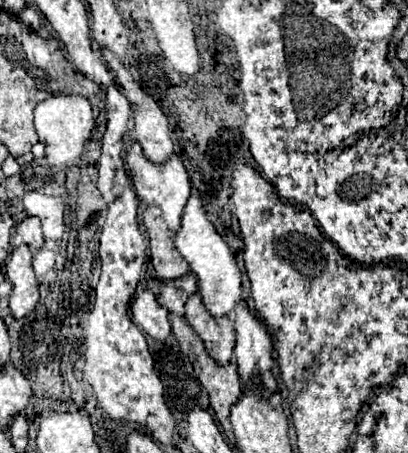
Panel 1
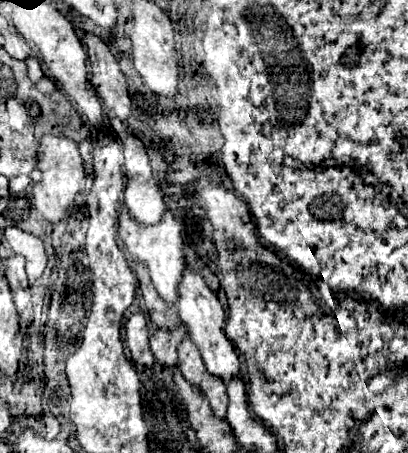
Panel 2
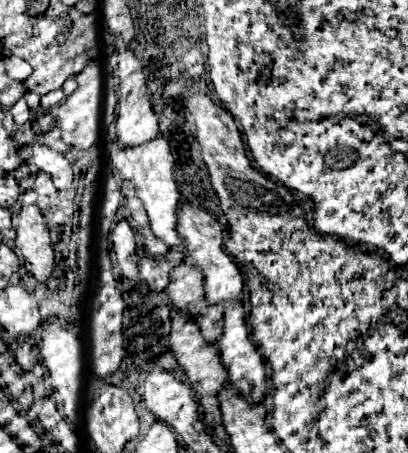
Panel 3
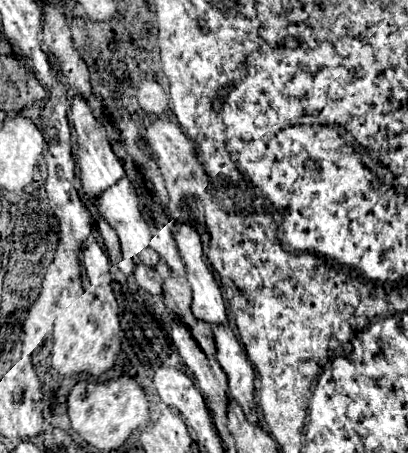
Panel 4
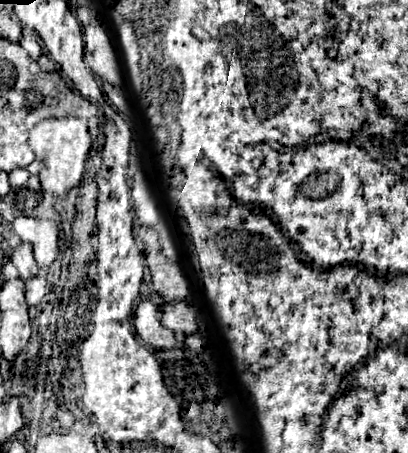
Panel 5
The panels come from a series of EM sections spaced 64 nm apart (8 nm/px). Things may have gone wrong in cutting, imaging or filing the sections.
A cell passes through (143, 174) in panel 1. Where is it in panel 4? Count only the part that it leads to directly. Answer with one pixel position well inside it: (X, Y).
(120, 208)

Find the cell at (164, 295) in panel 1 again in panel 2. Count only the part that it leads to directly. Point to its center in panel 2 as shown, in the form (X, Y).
(164, 343)

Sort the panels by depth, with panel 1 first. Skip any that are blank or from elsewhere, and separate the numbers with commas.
1, 5, 2, 3, 4

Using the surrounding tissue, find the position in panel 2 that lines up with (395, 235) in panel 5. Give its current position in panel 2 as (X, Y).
(402, 261)

